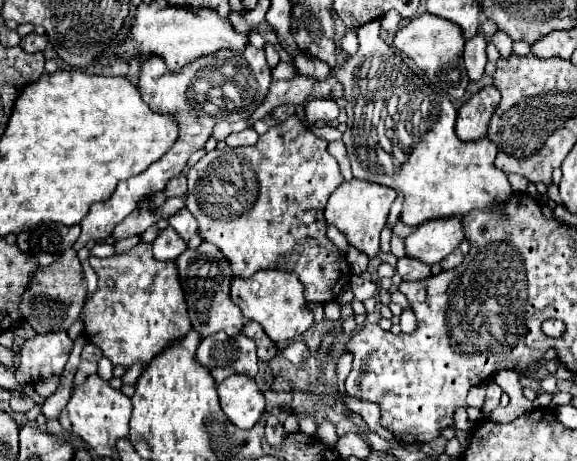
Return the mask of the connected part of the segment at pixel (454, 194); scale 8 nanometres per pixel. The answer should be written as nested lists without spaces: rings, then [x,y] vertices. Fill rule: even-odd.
[[[372,20],[358,28],[358,52],[338,68],[322,68],[322,72],[326,72],[324,76],[336,76],[344,88],[348,130],[344,132],[342,140],[352,162],[354,178],[376,182],[402,192],[404,206],[400,212],[400,220],[408,226],[420,226],[422,222],[432,218],[466,214],[470,210],[494,210],[504,204],[504,200],[512,194],[512,188],[506,174],[494,166],[496,146],[488,138],[482,138],[478,142],[458,140],[454,132],[452,102],[436,94],[424,80],[420,80],[402,62],[402,58],[378,36],[378,30],[380,20]],[[392,144],[396,144],[398,148],[392,150]],[[372,150],[378,150],[376,158],[370,158]]]

